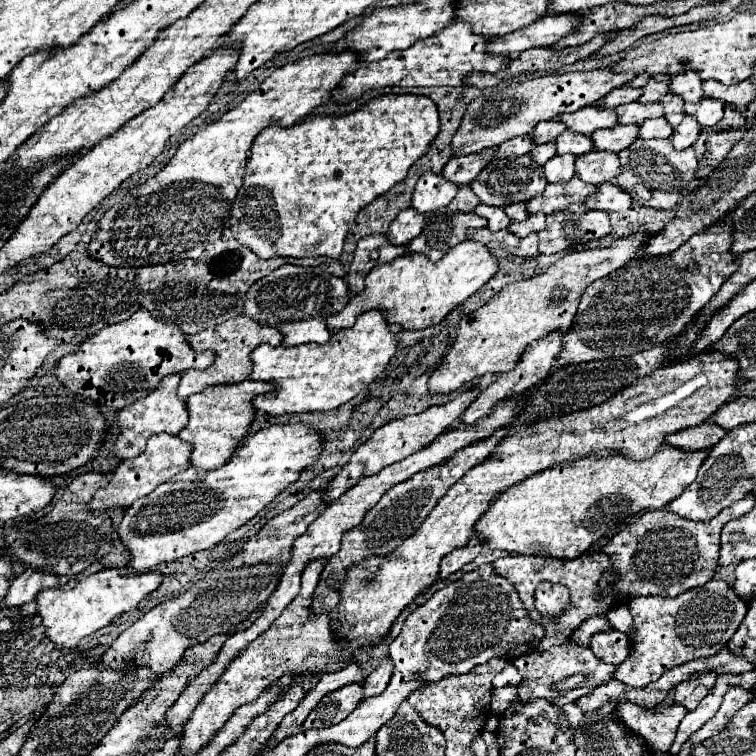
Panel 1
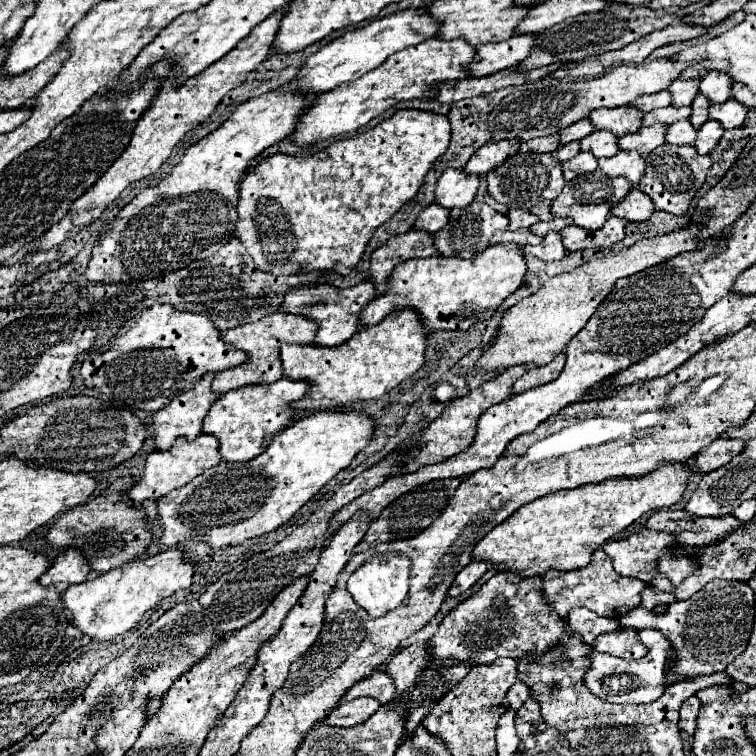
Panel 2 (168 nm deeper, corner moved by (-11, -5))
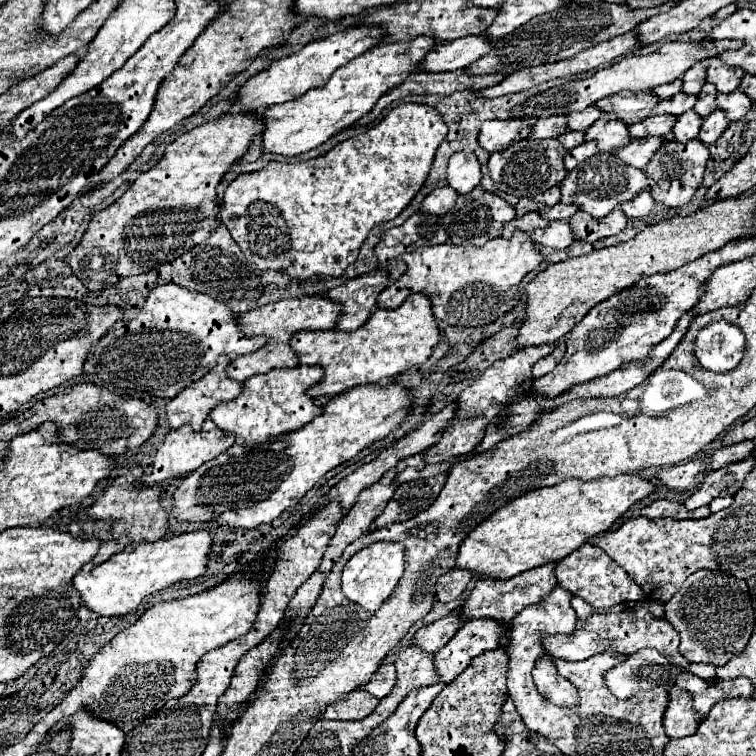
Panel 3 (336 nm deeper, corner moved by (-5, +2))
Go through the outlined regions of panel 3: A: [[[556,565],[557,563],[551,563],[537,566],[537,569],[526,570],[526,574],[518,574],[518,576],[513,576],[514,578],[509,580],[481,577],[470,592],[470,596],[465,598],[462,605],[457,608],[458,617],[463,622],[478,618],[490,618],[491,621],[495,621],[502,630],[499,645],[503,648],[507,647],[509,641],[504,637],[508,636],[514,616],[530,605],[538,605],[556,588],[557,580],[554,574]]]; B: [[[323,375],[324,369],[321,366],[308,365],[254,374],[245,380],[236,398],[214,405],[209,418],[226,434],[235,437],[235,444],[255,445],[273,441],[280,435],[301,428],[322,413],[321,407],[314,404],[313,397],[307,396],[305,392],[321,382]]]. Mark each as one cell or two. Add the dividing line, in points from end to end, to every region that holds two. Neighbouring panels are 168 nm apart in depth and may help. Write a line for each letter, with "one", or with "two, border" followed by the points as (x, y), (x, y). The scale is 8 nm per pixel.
A: one
B: one

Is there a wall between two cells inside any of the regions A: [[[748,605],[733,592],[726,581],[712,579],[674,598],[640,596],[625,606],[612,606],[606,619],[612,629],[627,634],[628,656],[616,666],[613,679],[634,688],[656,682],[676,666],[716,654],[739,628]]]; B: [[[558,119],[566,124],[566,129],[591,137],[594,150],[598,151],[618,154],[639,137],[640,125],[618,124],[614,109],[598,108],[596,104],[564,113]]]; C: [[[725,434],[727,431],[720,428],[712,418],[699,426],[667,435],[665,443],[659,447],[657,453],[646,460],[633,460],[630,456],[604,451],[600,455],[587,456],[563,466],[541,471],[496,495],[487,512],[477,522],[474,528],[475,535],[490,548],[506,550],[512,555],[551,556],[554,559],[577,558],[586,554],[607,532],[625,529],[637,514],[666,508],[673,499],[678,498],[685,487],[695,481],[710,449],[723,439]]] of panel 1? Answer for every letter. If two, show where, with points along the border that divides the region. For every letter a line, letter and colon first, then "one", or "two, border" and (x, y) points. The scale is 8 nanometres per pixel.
A: two, border (628, 605), (627, 608), (630, 612), (634, 629), (632, 638), (629, 641)
B: two, border (617, 123), (612, 127), (599, 128), (589, 136)
C: two, border (665, 443), (690, 451), (701, 448), (709, 449)

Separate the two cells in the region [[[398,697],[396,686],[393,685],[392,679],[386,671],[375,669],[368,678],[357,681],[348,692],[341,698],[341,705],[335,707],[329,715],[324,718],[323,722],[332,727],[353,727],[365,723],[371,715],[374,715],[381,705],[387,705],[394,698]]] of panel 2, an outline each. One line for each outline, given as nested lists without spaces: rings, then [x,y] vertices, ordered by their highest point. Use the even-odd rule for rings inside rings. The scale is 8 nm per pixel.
[[[375,669],[368,678],[357,681],[348,692],[341,698],[341,703],[353,701],[360,697],[372,697],[380,705],[387,705],[394,698],[398,697],[396,686],[386,671]]]
[[[360,697],[353,701],[341,703],[335,707],[323,722],[332,727],[353,727],[365,723],[371,715],[374,715],[381,705],[372,697]]]

